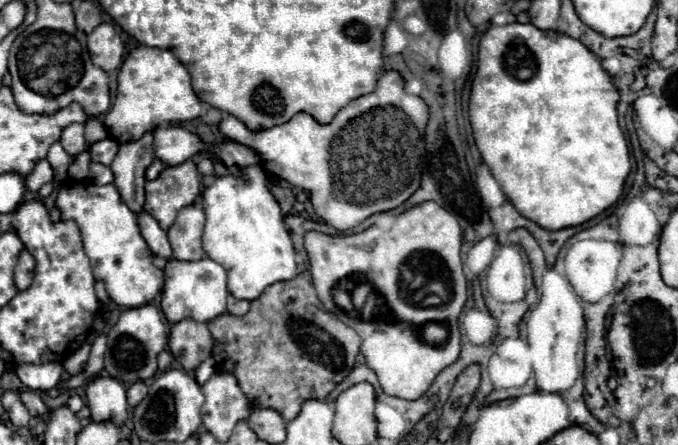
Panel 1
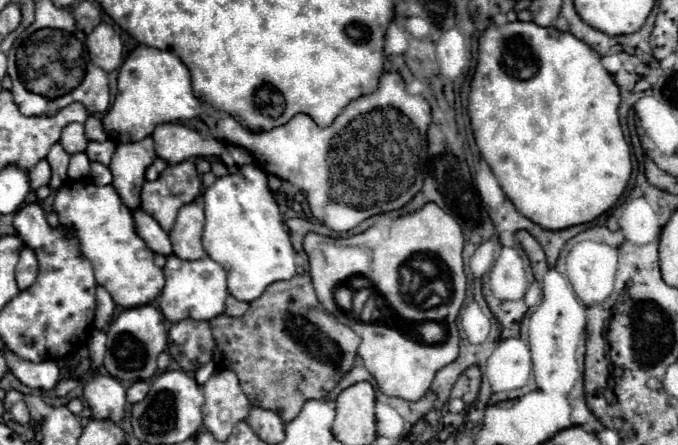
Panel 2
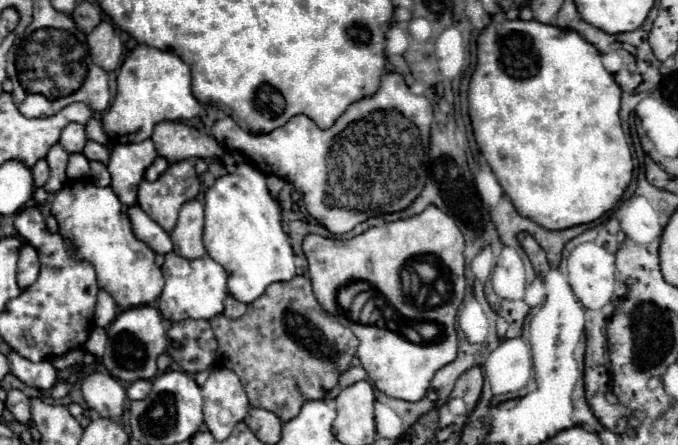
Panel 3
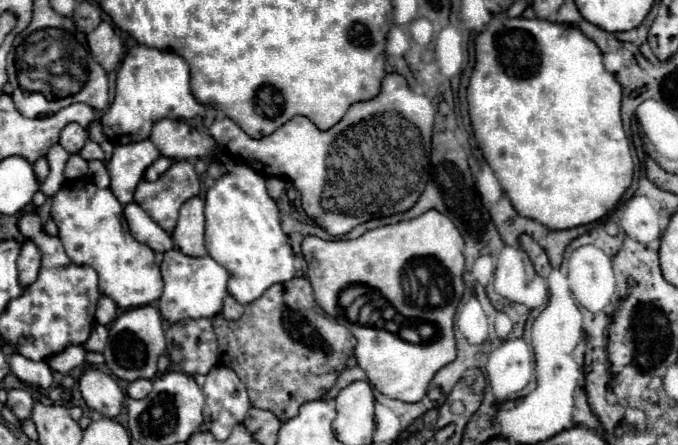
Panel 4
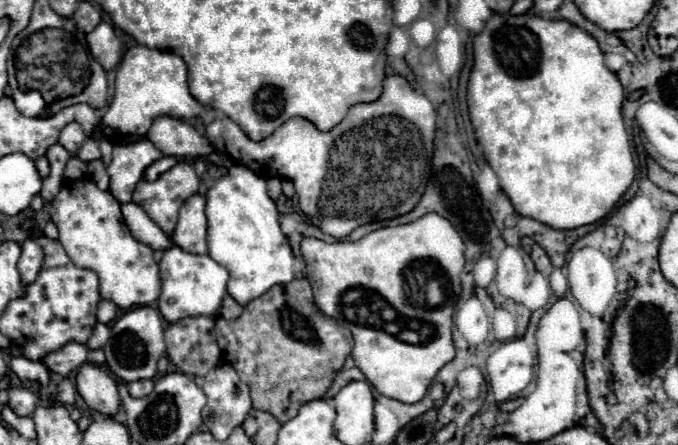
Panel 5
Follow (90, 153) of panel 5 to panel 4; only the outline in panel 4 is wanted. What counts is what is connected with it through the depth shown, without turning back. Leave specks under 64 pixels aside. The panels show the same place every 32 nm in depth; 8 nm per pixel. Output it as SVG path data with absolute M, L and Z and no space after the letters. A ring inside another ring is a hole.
M86 140L84 148L78 152L84 160L104 160L104 152L100 150L100 146L94 142L94 140Z

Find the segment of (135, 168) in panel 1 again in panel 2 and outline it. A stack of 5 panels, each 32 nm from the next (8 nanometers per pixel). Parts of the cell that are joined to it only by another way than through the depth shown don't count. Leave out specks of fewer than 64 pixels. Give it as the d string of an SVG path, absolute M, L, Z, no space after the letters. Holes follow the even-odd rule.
M150 136L140 142L116 146L116 152L108 168L114 178L112 180L114 190L130 210L140 206L140 188L144 182L144 172L154 162L154 158L156 152Z

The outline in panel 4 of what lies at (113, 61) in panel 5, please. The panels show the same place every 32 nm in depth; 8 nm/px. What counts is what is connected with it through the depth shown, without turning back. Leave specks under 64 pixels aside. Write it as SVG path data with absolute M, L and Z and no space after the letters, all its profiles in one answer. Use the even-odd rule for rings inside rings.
M102 22L98 24L90 34L88 34L88 48L92 58L104 68L104 70L114 70L118 68L124 48L122 40L116 36L112 24Z

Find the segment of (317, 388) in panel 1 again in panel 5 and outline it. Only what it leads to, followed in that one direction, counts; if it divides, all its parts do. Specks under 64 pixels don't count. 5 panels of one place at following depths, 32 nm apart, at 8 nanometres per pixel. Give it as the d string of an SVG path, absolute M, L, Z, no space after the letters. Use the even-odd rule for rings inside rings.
M304 278L292 280L290 284L272 286L264 296L250 300L236 320L224 320L222 316L218 316L216 338L222 350L222 360L232 364L236 372L240 372L240 378L250 386L254 408L270 412L280 424L292 420L302 404L322 398L326 394L334 376L342 370L342 364L350 356L354 346L350 330L340 326L334 318L324 316L316 308L310 282Z

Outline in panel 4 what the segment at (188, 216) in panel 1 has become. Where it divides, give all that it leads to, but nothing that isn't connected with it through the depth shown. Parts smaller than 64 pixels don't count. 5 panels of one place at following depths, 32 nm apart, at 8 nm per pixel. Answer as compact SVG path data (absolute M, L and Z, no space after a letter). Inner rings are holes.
M200 196L190 198L180 208L178 224L172 232L174 246L188 256L204 256L204 200Z

